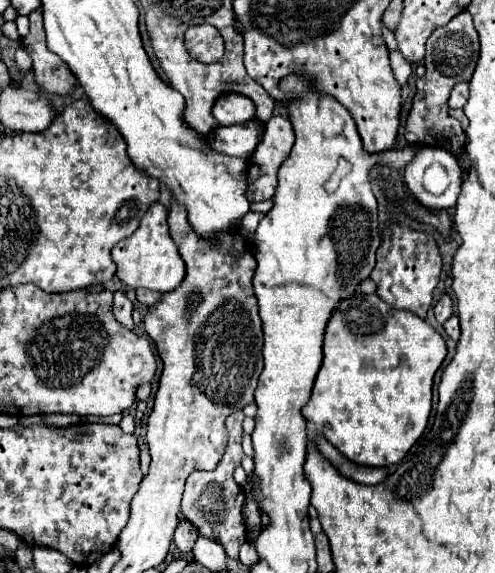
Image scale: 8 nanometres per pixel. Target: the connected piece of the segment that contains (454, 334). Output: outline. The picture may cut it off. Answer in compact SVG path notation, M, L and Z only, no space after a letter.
M452 315L446 323L444 323L444 331L446 335L452 339L452 341L458 341L460 339L460 323L458 323L458 317Z

